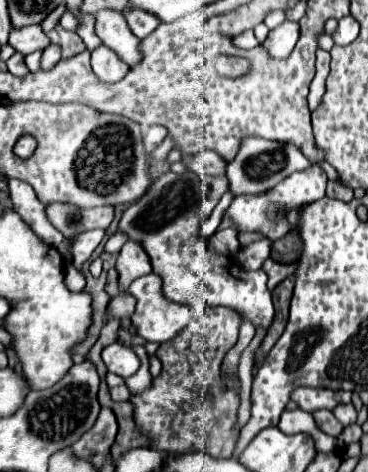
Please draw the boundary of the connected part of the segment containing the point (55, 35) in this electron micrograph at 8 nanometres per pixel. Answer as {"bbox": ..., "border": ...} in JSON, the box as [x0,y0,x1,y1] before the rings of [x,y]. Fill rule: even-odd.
{"bbox":[47,24,85,58],"border":[[[57,24],[47,36],[51,38],[53,44],[59,44],[59,46],[63,48],[63,58],[75,56],[75,54],[79,54],[79,52],[85,50],[83,40],[81,40],[75,32],[69,32],[69,30],[65,30],[63,26],[59,26],[59,24]]]}

